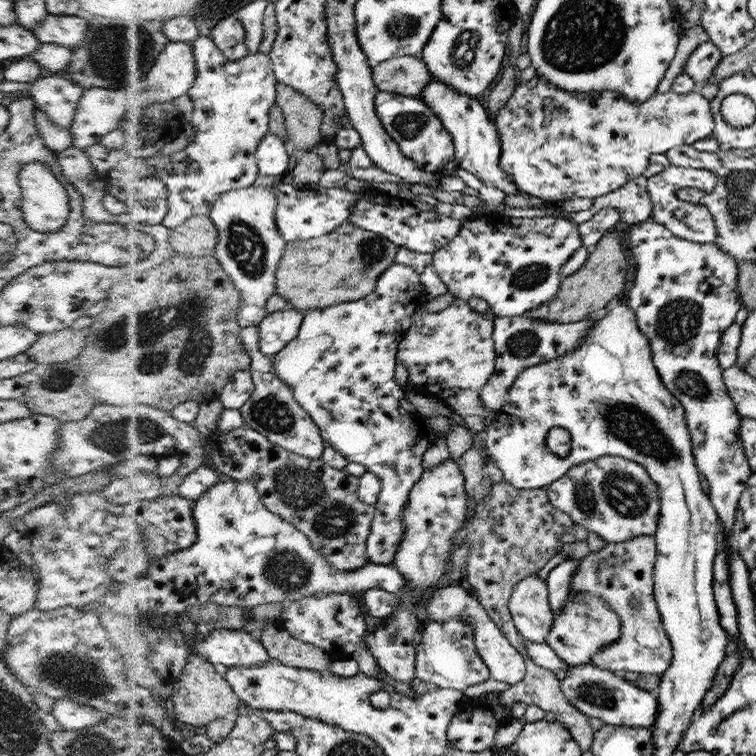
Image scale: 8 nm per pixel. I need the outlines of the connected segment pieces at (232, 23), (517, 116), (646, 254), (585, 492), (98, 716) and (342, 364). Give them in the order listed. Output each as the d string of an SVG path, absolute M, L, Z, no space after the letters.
M239 16L223 20L214 29L212 38L230 61L242 60L251 54L251 48L248 47L247 29Z
M536 76L529 82L519 82L512 96L505 103L503 109L496 115L495 124L496 132L499 132L500 140L502 141L503 151L501 152L502 167L504 172L511 177L519 190L526 194L537 196L550 205L558 205L561 201L575 198L590 198L596 199L599 196L607 195L609 192L614 192L617 188L623 187L629 180L635 179L647 170L650 163L651 155L658 153L665 154L666 151L671 151L672 148L680 147L681 145L692 145L700 139L704 139L713 132L714 121L712 112L710 111L709 100L704 98L698 90L689 92L688 94L676 94L670 90L664 94L656 92L647 102L640 104L626 99L618 92L613 90L604 90L602 92L566 92L555 86L551 86L549 82Z
M657 221L630 225L628 244L631 246L629 251L632 260L636 264L636 277L634 286L625 297L627 305L635 312L639 329L649 340L653 363L661 381L686 409L686 421L694 443L697 465L704 480L710 483L712 504L716 512L719 512L724 536L728 536L730 542L739 499L747 489L747 482L753 473L742 448L740 418L734 408L735 402L730 400L731 395L727 386L724 386L723 368L716 358L722 333L735 323L736 313L743 308L738 291L738 261L715 242L702 244L678 237L667 225Z
M606 455L596 460L588 460L572 467L563 479L556 480L546 489L547 496L556 509L567 513L573 522L580 524L589 532L596 533L608 544L618 544L640 535L654 535L662 518L662 494L659 486L652 481L643 465L634 460L626 460L622 456Z
M68 697L54 701L52 714L66 730L82 730L88 726L96 726L109 716L105 711L74 702Z
M405 264L392 265L380 277L376 291L357 301L315 308L306 312L301 333L275 359L279 378L294 390L300 404L307 409L320 425L328 444L352 461L366 465L376 473L381 482L381 492L376 504L376 517L369 537L369 556L376 564L391 565L404 538L402 513L408 508L408 499L414 484L422 474L422 458L428 446L438 439L428 417L421 415L416 407L404 398L400 386L394 382L394 366L398 356L398 344L412 326L413 316L426 304L427 292L419 273Z

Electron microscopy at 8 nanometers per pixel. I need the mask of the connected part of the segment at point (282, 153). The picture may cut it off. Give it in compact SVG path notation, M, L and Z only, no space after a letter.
M268 133L258 152L261 174L274 177L280 174L291 174L291 154L288 142L279 135Z

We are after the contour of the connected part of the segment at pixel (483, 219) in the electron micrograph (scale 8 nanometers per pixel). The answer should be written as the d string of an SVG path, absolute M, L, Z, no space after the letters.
M488 214L462 222L458 234L433 253L433 267L457 301L477 296L486 300L496 317L522 317L555 298L562 288L562 268L582 246L579 225L564 217L512 218Z

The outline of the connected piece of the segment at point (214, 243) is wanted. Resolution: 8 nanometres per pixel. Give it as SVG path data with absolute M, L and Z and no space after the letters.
M211 215L193 216L186 224L165 234L172 239L174 250L196 257L208 257L217 252L221 232Z

